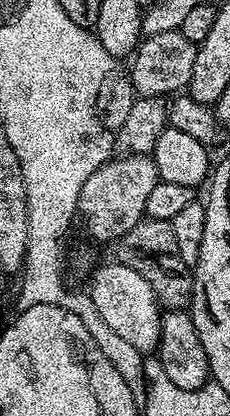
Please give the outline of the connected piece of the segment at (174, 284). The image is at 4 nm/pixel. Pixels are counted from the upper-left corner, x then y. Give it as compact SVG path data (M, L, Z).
M145 217L138 222L115 243L115 261L126 264L126 268L134 268L138 276L143 276L146 284L154 288L154 296L160 301L161 307L168 310L182 310L192 300L192 275L193 271L174 252L172 239L169 237L172 232L171 222L154 220Z

